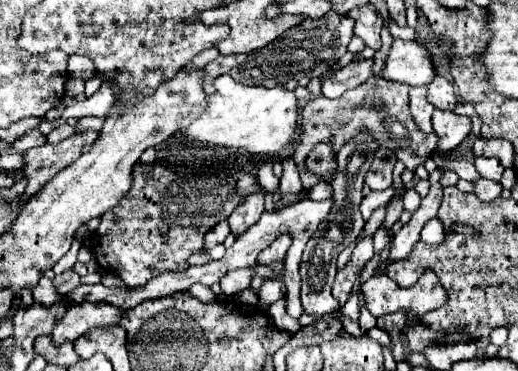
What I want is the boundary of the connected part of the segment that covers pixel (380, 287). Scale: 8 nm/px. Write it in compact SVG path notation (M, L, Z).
M425 269L421 279L415 285L411 285L411 287L399 287L399 285L395 285L393 279L383 275L383 277L375 277L375 279L369 279L367 283L363 283L361 291L365 295L365 305L367 305L367 309L371 311L373 317L381 317L381 315L387 315L387 313L403 311L407 315L407 323L409 325L413 325L413 321L417 321L417 317L423 317L425 313L429 313L433 309L439 309L439 307L443 307L447 303L447 291L439 283L439 279L437 279L433 269Z

